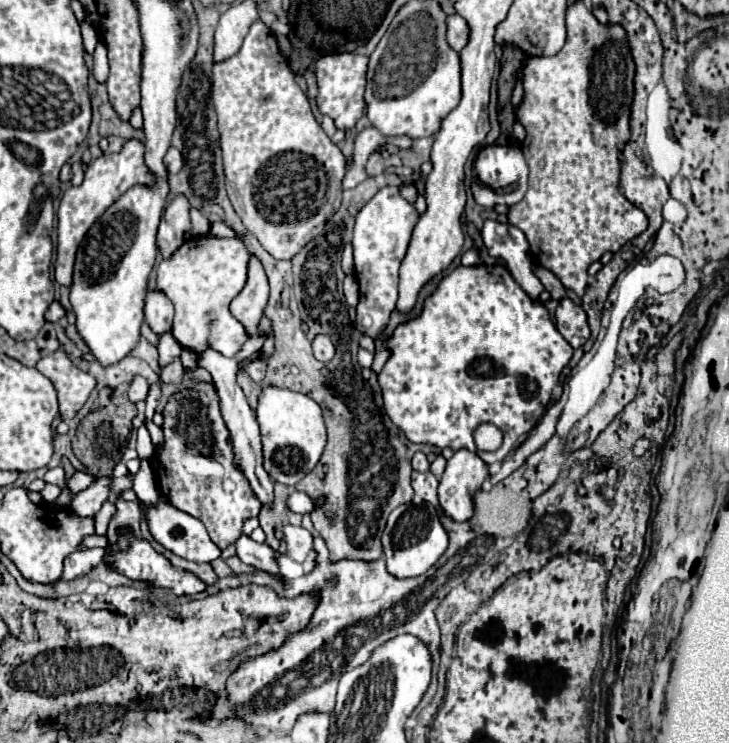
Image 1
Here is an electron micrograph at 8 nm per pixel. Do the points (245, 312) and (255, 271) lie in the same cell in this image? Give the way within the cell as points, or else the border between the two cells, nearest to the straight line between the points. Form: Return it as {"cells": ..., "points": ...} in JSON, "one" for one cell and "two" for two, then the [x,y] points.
{"cells":"one","points":[[250,312],[260,287]]}

